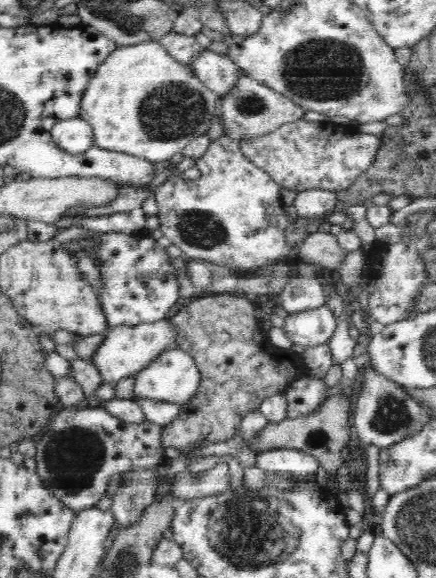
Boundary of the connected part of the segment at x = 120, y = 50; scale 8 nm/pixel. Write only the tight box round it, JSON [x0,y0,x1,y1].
[78,41,218,164]

